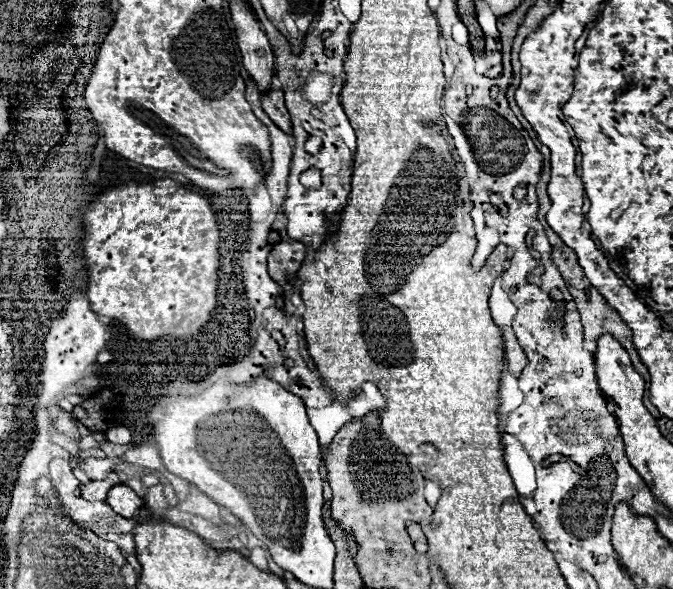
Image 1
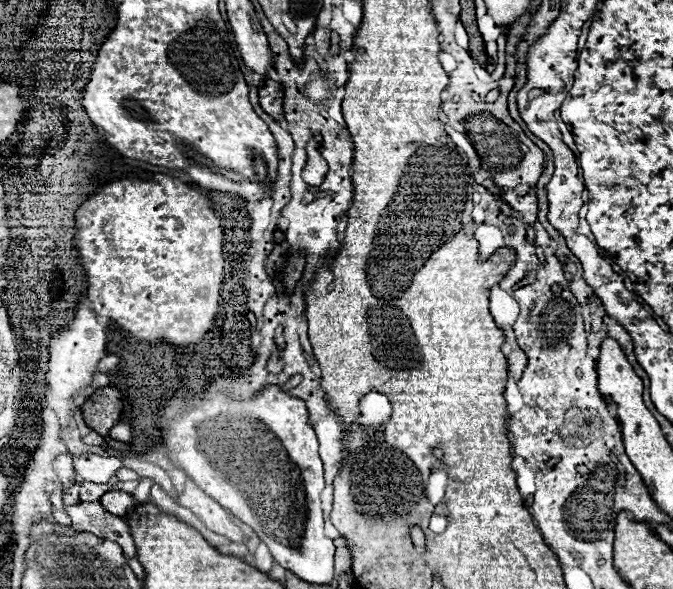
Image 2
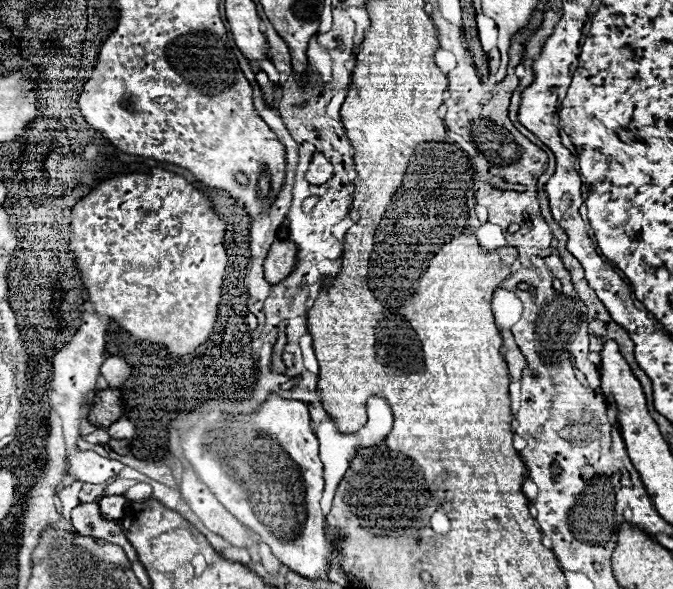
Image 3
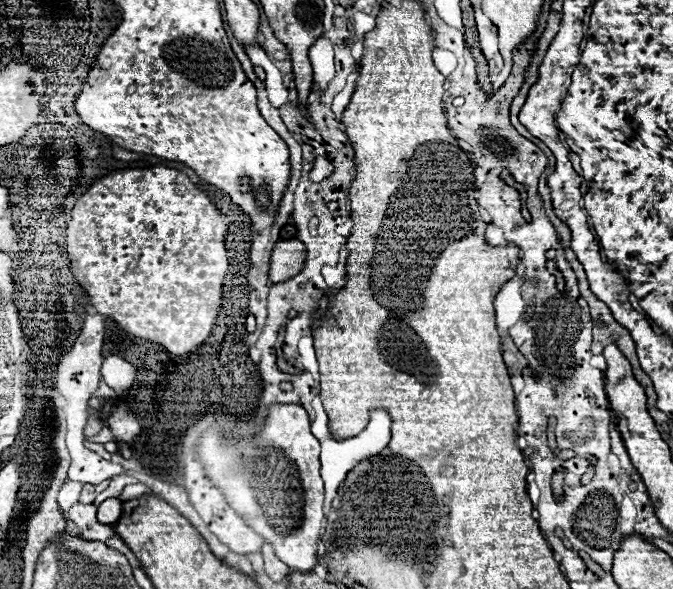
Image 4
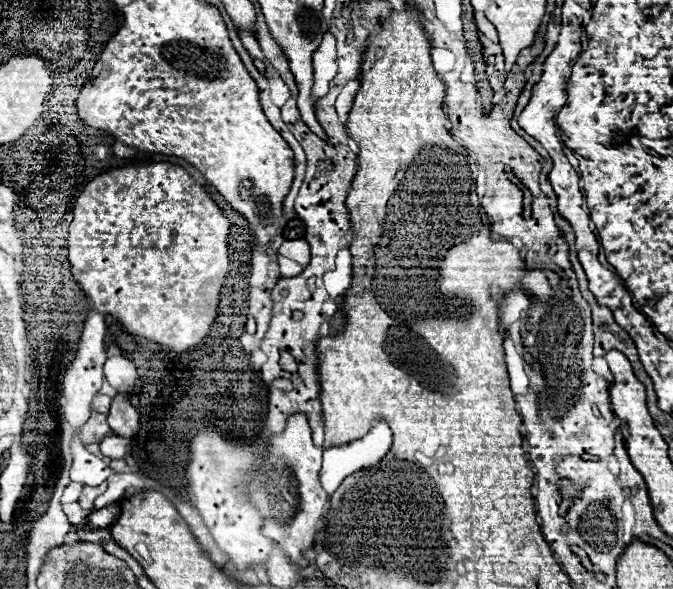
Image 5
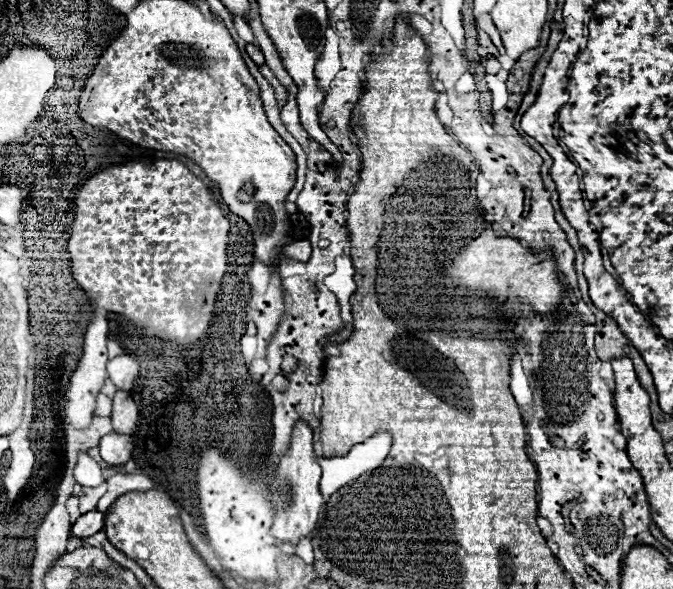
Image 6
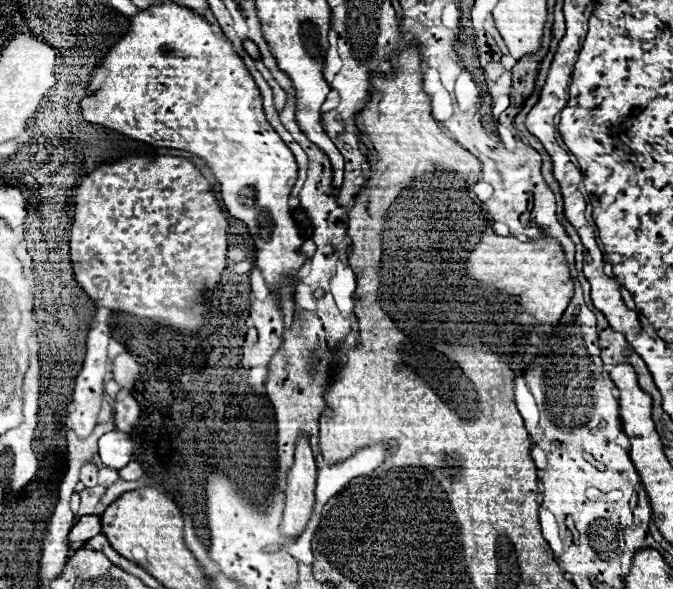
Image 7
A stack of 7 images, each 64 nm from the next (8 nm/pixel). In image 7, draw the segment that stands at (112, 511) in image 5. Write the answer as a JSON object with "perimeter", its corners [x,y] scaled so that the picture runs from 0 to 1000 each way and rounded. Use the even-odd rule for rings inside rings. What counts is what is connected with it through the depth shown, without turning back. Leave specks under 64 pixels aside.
{"perimeter":[[[140,873],[119,876],[119,883],[107,893],[107,900],[101,907],[101,927],[110,930],[110,934],[122,930],[122,924],[128,917],[134,917],[134,913],[140,913],[140,907],[152,903],[149,896],[152,896],[149,893],[149,876],[140,876]]]}

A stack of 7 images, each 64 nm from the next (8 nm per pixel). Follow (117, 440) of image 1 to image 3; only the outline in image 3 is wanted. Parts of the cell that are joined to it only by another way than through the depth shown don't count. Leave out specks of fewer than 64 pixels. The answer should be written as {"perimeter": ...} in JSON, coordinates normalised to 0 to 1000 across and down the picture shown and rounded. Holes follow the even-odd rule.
{"perimeter":[[[178,710],[160,727],[160,737],[163,737],[163,744],[172,744],[172,747],[196,747],[202,737],[202,727],[199,727],[196,713]]]}

